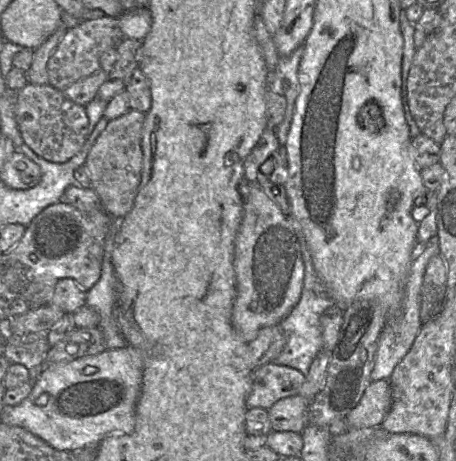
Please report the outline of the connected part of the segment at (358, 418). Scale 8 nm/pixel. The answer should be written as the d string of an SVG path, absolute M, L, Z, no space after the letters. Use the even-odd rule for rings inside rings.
M387 380L372 381L361 400L345 417L349 429L378 427L388 415L392 390Z

